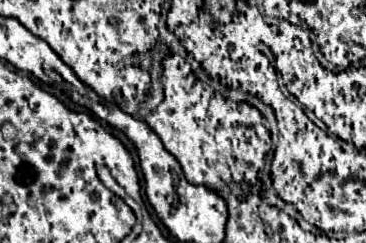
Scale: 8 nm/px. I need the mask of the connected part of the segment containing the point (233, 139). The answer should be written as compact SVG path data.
M165 57L165 101L145 121L181 163L189 183L219 191L223 185L237 181L249 183L259 191L257 177L265 165L265 153L273 147L269 123L251 103L227 101L215 95L211 85L193 75L183 57Z

